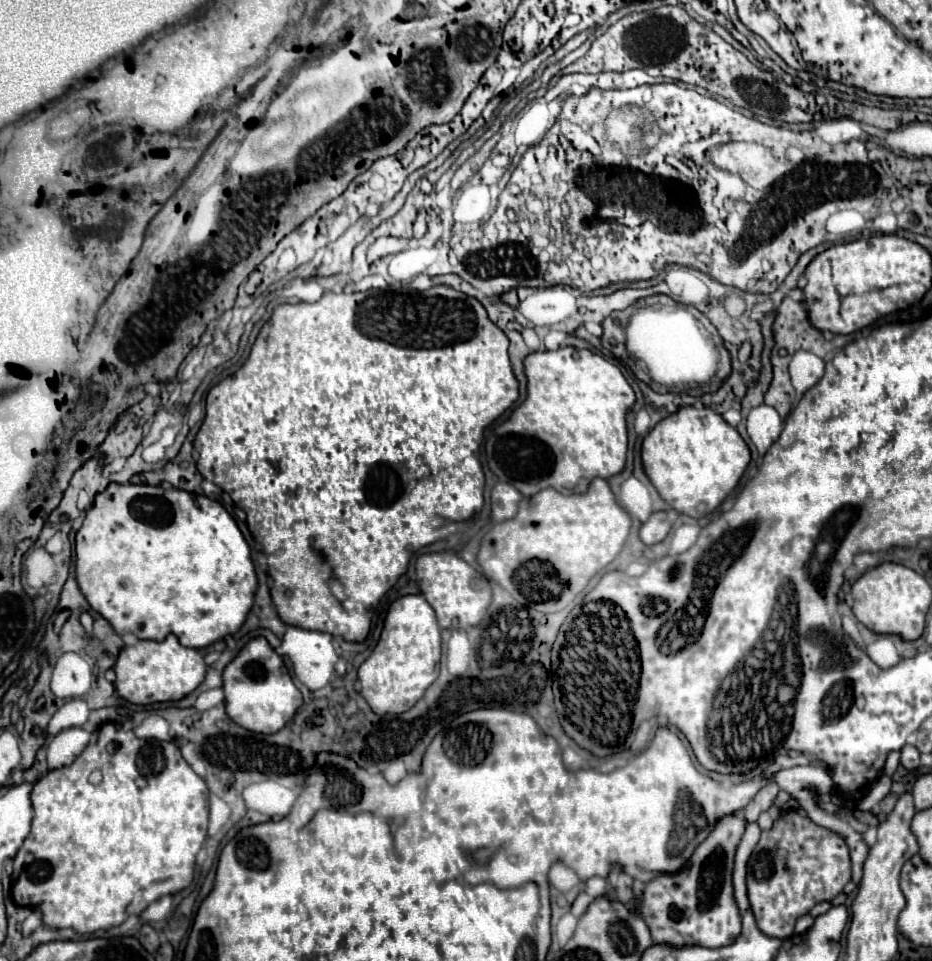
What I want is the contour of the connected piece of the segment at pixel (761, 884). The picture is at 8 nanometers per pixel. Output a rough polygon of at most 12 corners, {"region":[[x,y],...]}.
{"region":[[787,810],[751,854],[759,928],[795,922],[851,880],[845,840]]}

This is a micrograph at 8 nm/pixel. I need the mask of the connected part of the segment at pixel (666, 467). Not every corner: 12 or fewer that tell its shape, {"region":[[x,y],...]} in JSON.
{"region":[[707,406],[643,440],[645,474],[681,514],[713,512],[751,450]]}

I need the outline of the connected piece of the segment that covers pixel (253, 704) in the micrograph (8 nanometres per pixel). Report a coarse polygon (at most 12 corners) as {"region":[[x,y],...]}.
{"region":[[253,638],[225,668],[227,714],[261,734],[303,704],[281,656]]}

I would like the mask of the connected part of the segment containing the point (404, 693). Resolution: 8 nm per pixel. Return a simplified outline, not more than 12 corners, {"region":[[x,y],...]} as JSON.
{"region":[[421,594],[395,600],[359,666],[375,714],[435,682],[441,628]]}

